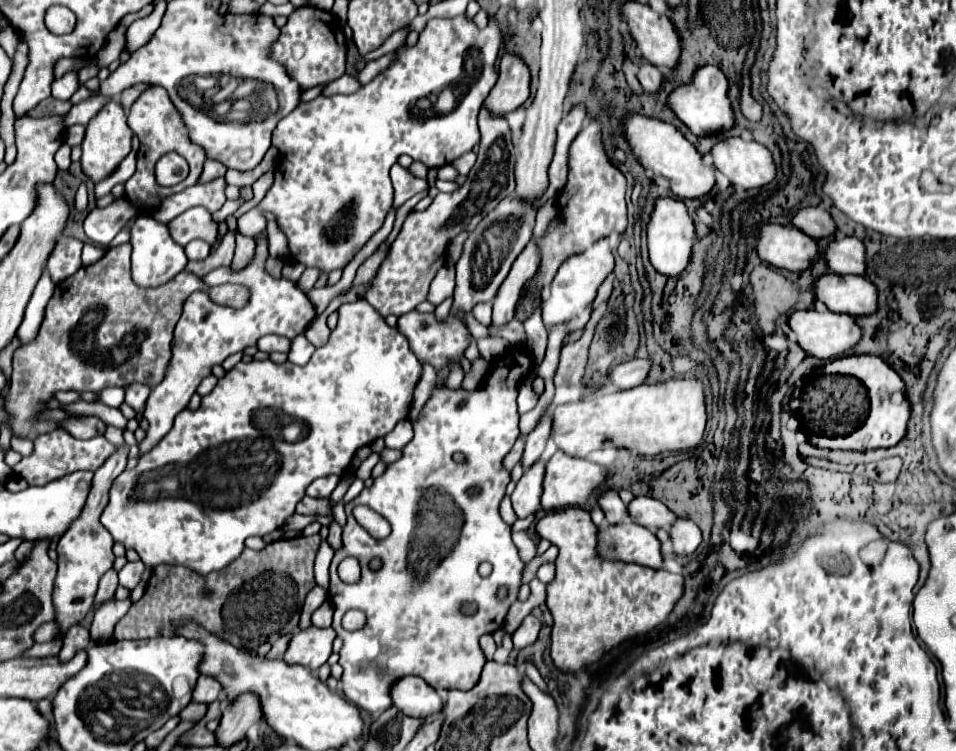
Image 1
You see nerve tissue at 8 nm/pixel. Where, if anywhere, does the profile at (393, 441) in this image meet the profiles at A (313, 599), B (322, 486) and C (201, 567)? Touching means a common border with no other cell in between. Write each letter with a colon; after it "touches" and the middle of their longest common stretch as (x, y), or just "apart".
A: apart
B: apart
C: touches (394, 426)

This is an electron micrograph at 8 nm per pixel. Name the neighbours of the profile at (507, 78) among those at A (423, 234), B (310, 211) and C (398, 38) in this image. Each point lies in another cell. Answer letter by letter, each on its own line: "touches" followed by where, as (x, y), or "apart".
A: touches (491, 113)
B: touches (495, 83)
C: apart

